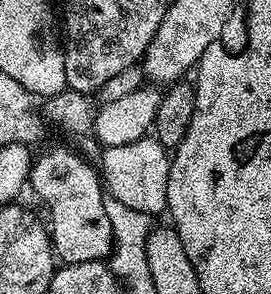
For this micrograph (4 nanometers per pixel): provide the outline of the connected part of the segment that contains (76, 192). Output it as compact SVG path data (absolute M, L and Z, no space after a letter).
M51 147L48 151L43 151L34 156L34 163L31 166L31 174L29 180L29 187L30 190L35 190L35 195L37 198L40 199L41 202L47 206L47 219L46 222L49 224L49 234L51 236L51 245L52 248L58 256L60 260L64 264L68 263L98 263L100 261L106 260L108 256L112 253L112 248L114 245L114 235L113 229L109 223L109 216L105 213L105 205L107 203L107 199L105 198L105 187L104 184L101 182L101 175L94 171L93 168L90 167L89 164L86 163L85 160L82 159L81 156L78 155L75 151L70 151L67 147Z

